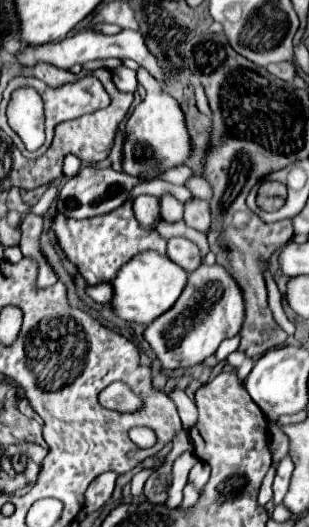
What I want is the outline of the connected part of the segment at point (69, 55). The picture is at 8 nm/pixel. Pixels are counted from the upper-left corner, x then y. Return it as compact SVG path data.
M84 30L84 32L78 32L70 38L64 38L60 42L52 42L52 44L42 44L42 46L28 46L22 54L20 54L20 62L26 64L26 66L32 66L36 64L38 60L44 60L48 64L54 64L58 68L72 68L74 64L84 64L88 60L96 60L96 58L130 58L134 62L138 62L142 68L146 68L158 82L166 82L166 72L160 68L160 64L156 62L156 56L146 48L146 42L144 42L144 36L136 30L122 30L120 34L116 36L106 36L102 32L94 32L94 30Z

